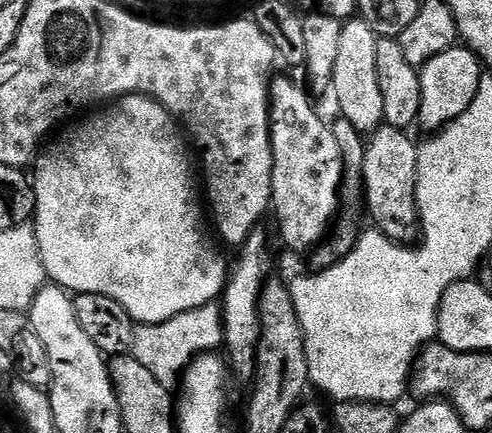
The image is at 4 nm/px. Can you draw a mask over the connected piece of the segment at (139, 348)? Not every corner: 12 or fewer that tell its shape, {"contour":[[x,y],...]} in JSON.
{"contour":[[215,303],[136,326],[130,354],[180,386],[198,355],[223,347]]}

